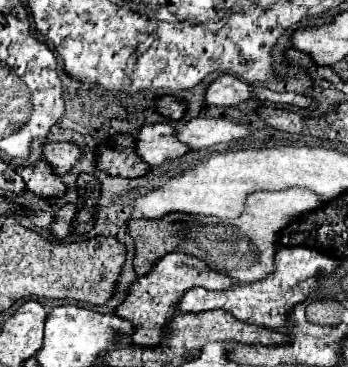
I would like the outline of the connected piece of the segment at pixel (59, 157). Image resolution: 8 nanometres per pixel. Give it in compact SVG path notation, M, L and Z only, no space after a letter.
M68 142L66 144L46 144L44 156L54 166L56 174L64 176L78 164L78 160L82 158L82 150L76 144L68 144Z

